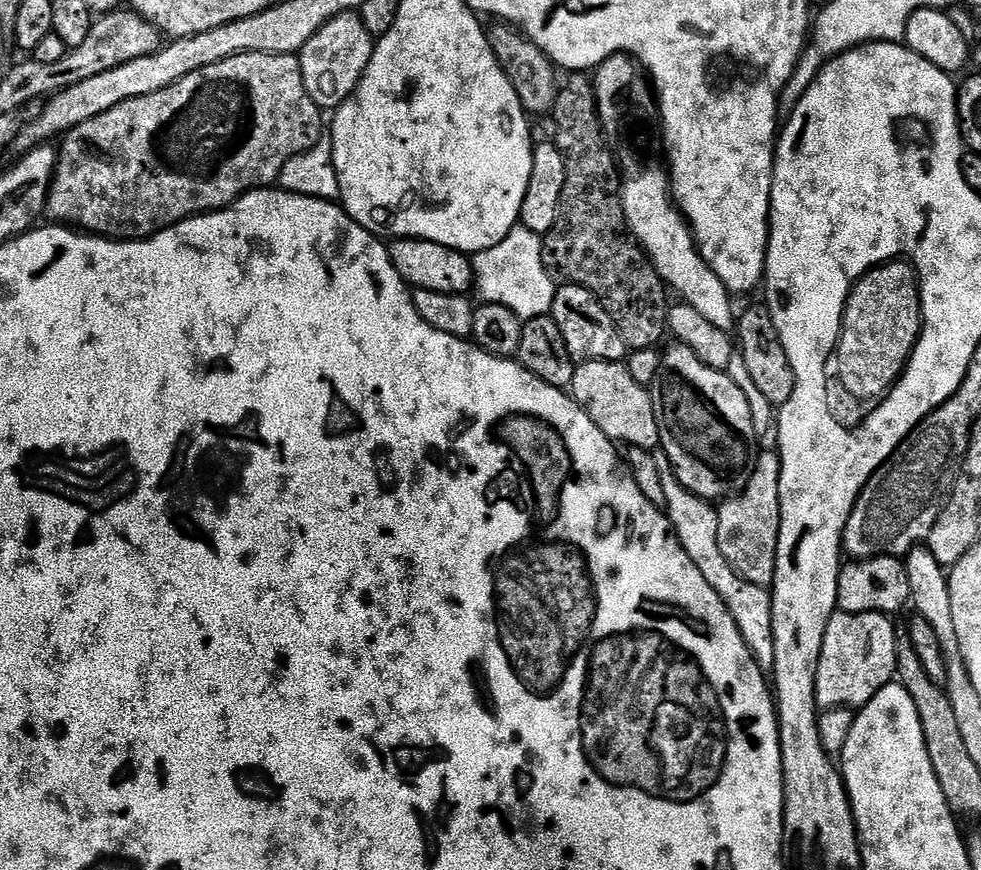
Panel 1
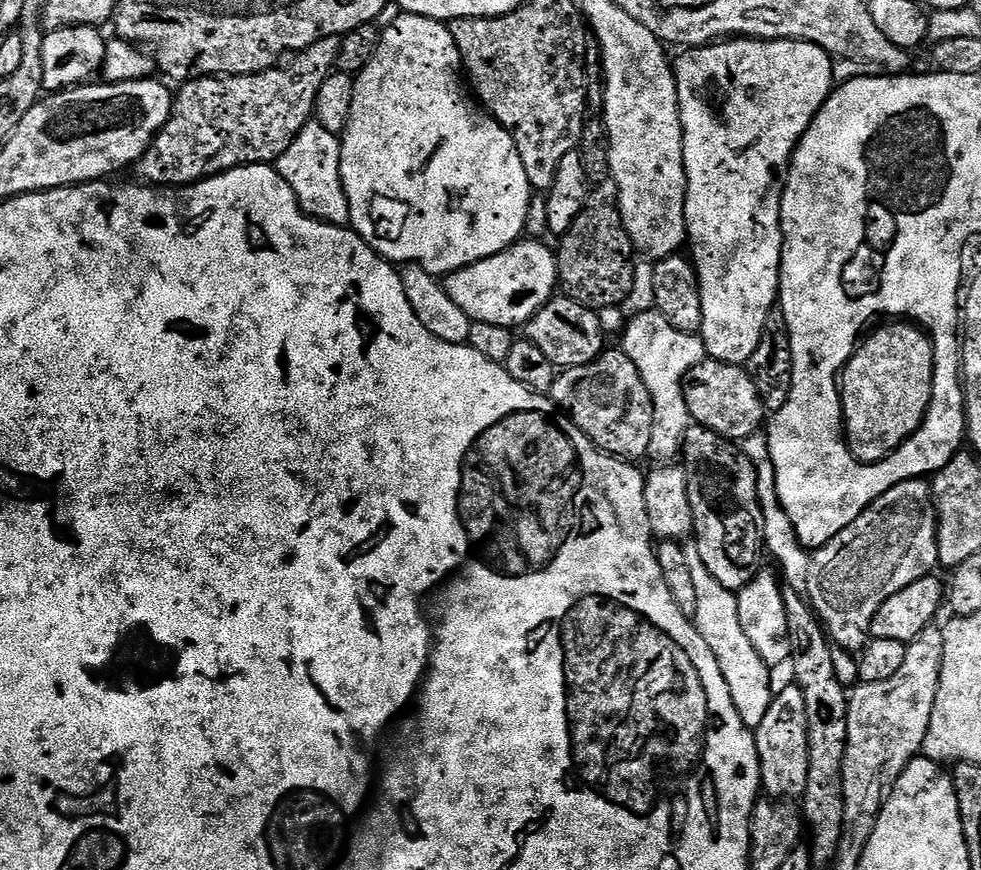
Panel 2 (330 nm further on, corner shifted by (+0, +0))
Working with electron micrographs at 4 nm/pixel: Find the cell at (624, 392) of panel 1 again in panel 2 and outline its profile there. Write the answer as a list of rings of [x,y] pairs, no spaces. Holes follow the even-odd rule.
[[[605,350],[586,366],[563,369],[556,377],[550,399],[601,452],[625,462],[640,462],[636,460],[649,455],[654,430],[650,390],[646,390],[638,366],[622,350]]]

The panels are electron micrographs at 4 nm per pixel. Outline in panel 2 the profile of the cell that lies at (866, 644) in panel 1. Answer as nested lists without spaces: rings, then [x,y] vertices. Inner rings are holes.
[[[799,691],[784,692],[775,697],[762,718],[762,726],[754,730],[756,749],[760,759],[762,788],[772,798],[803,797],[808,781],[810,762],[806,755],[806,717]]]

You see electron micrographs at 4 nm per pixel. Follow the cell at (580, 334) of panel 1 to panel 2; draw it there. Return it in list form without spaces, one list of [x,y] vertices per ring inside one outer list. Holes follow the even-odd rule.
[[[557,294],[533,314],[526,325],[526,338],[550,358],[550,362],[563,370],[574,366],[586,366],[594,362],[605,351],[604,324],[599,311],[582,306],[569,296]]]

